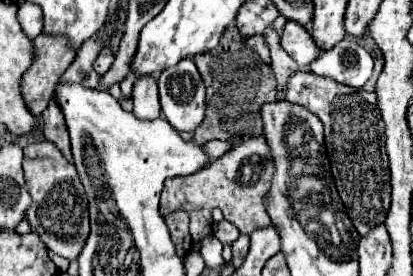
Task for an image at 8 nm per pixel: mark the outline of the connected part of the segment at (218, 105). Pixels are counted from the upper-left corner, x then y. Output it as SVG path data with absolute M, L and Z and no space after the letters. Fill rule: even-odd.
M234 22L222 34L220 44L210 52L194 56L194 62L206 84L206 118L194 130L192 140L196 144L206 144L210 140L236 140L246 136L260 136L260 108L262 104L276 100L276 80L272 68L260 60L252 46L246 44L246 38L238 32Z

